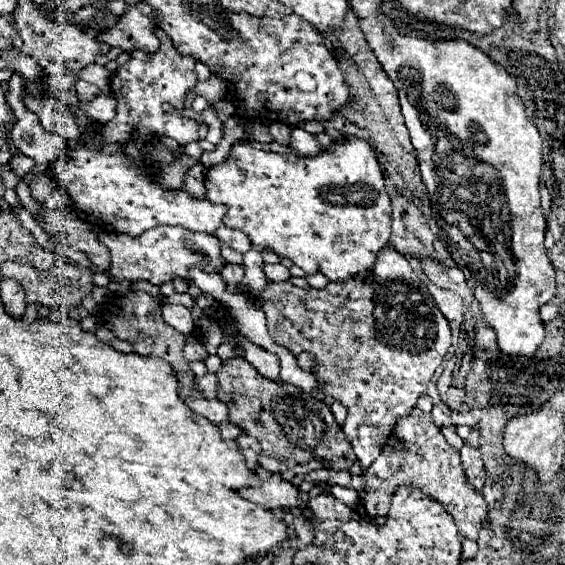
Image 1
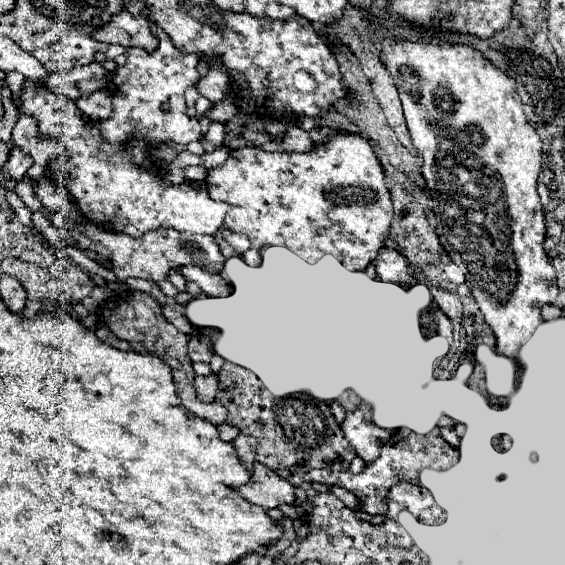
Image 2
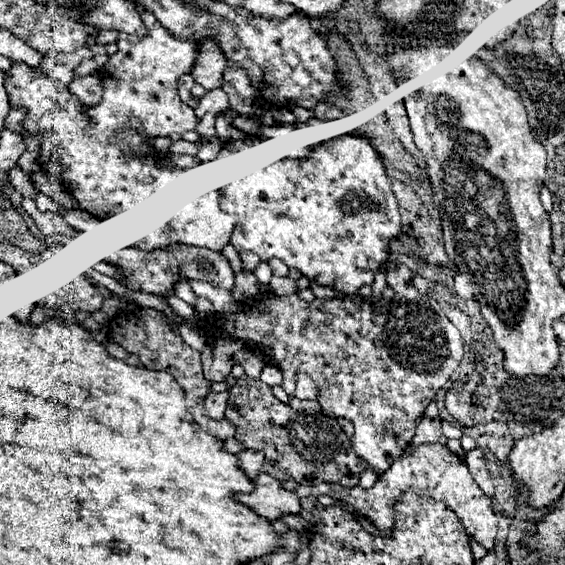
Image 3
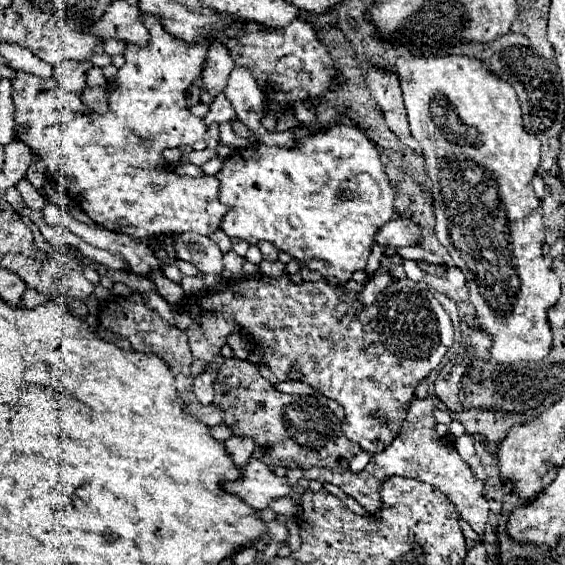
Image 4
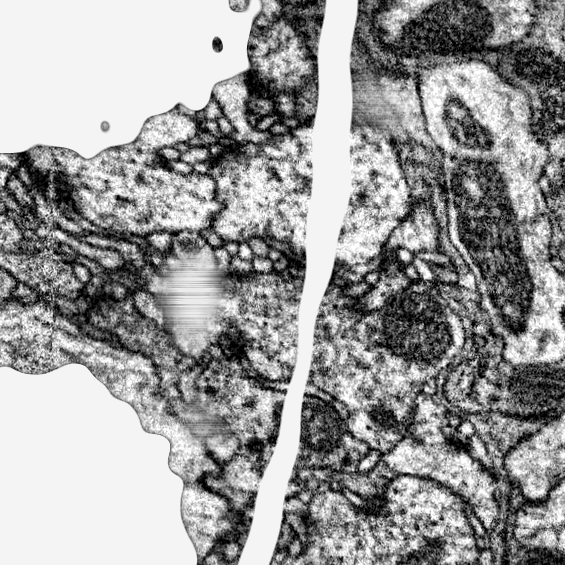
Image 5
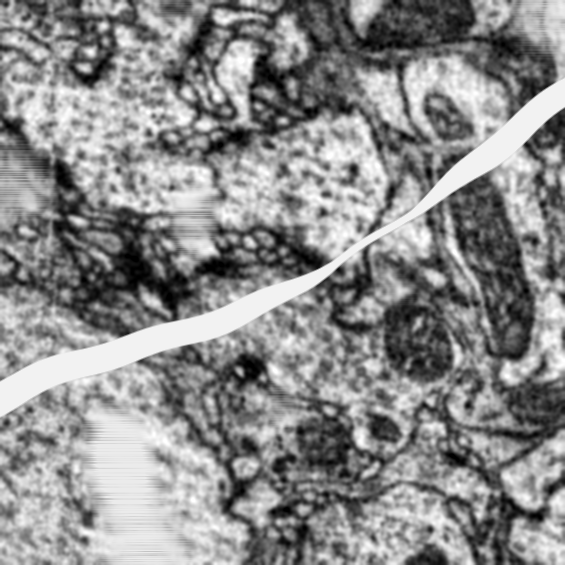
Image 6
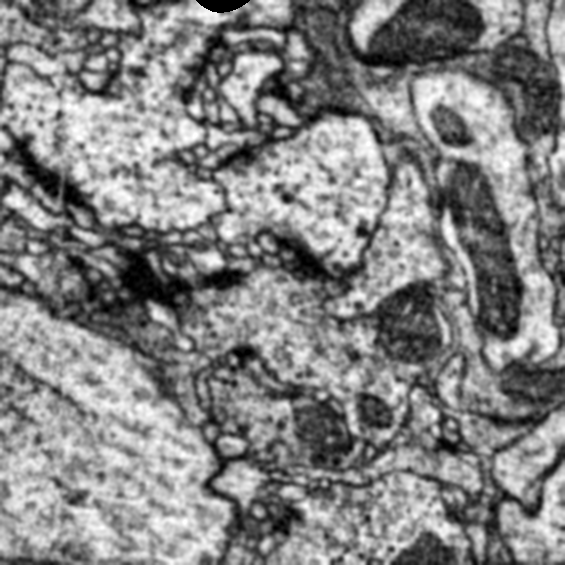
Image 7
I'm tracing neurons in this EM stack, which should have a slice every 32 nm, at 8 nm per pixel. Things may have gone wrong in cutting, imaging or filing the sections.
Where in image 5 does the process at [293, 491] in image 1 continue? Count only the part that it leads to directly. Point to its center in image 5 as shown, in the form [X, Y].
[239, 482]

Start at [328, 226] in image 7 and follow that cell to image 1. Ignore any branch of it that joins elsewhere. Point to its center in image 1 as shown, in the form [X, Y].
[330, 213]

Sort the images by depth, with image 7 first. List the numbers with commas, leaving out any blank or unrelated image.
7, 6, 5, 4, 3, 2, 1

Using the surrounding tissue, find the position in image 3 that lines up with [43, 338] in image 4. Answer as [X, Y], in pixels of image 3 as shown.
[51, 350]

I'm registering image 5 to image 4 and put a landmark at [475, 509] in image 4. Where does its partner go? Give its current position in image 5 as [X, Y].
[486, 511]

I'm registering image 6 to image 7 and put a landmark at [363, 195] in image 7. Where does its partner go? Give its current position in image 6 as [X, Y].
[362, 192]

